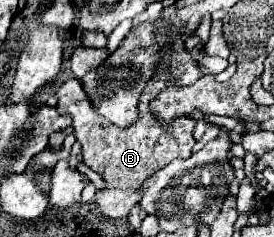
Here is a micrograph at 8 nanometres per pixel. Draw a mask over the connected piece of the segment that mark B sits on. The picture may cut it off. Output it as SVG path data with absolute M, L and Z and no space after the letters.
M168 35L170 43L166 47L164 53L164 59L154 67L154 75L152 79L146 83L142 95L140 95L140 101L138 101L138 111L140 111L140 117L136 123L128 125L128 127L116 127L112 125L110 121L102 119L102 115L98 115L98 109L94 107L94 103L90 103L88 99L88 93L82 85L80 79L68 79L58 91L58 111L64 115L64 113L70 113L72 115L72 127L76 131L76 139L82 143L82 157L84 157L84 163L90 167L90 169L96 169L100 171L102 179L106 181L108 187L104 189L98 189L100 195L96 199L100 212L106 217L117 220L126 217L131 209L138 204L138 187L142 185L142 181L162 169L166 163L182 157L190 157L192 155L192 147L196 143L196 139L192 137L192 131L196 127L196 119L192 117L180 117L174 121L174 127L172 127L172 133L166 135L158 123L154 123L154 115L150 115L150 95L154 95L154 91L158 91L158 87L164 87L164 77L162 73L166 69L174 69L174 79L176 83L184 83L184 85L192 85L196 83L198 79L204 77L200 65L192 59L192 55L186 51L184 47L184 39L182 35Z

